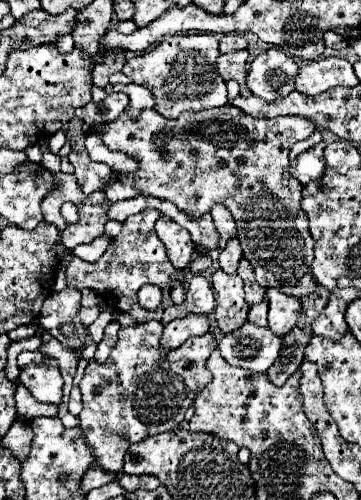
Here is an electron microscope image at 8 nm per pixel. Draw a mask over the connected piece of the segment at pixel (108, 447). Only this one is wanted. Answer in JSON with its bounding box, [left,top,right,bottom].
[80,320,216,472]

